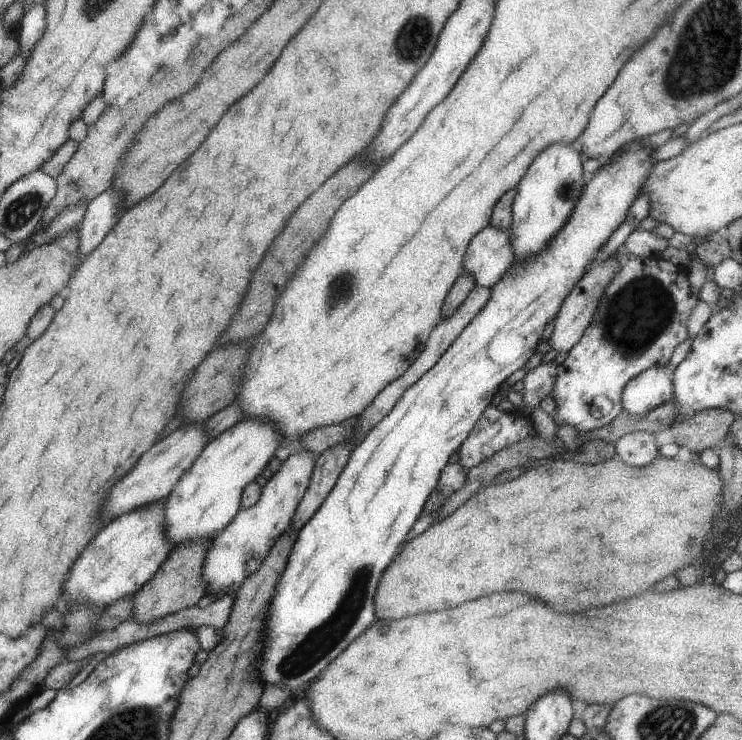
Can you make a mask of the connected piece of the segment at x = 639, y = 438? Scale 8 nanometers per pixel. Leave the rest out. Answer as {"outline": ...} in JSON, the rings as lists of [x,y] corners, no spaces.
{"outline":[[[631,429],[615,442],[615,451],[626,464],[641,467],[658,457],[659,448],[652,433]]]}

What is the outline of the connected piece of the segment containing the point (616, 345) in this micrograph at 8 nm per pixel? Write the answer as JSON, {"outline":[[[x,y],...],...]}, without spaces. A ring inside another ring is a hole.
{"outline":[[[623,250],[616,252],[617,263],[619,264],[619,270],[616,276],[607,284],[604,289],[604,294],[602,295],[601,302],[591,318],[591,323],[585,328],[582,338],[569,350],[568,356],[564,362],[559,364],[557,368],[557,377],[555,383],[553,384],[553,389],[550,396],[554,397],[557,402],[556,409],[552,415],[553,419],[558,425],[572,425],[578,432],[585,433],[586,431],[591,431],[605,424],[611,423],[616,420],[623,410],[622,393],[624,387],[643,370],[650,368],[651,366],[664,366],[668,365],[669,360],[674,352],[674,349],[682,341],[689,338],[688,328],[686,327],[686,322],[692,314],[692,309],[697,305],[700,299],[698,293],[692,294],[690,292],[690,283],[688,283],[687,268],[681,265],[674,265],[672,261],[667,261],[661,256],[647,256],[646,258],[626,253]]]}

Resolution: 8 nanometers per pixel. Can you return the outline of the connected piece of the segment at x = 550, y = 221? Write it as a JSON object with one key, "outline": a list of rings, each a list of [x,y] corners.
{"outline":[[[559,142],[548,145],[528,167],[516,186],[513,223],[509,228],[515,262],[525,261],[539,253],[569,219],[588,178],[582,171],[584,160],[577,142]]]}

